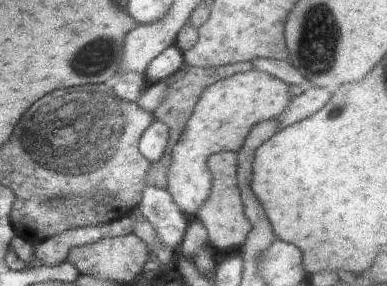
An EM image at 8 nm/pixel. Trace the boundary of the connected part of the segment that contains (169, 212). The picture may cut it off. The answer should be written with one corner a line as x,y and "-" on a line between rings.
147,185
139,208
145,219
149,220
155,228
163,246
175,248
183,244
181,240
192,219
181,212
172,194
166,188

